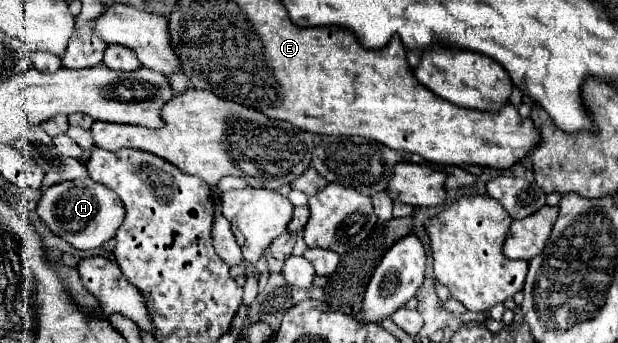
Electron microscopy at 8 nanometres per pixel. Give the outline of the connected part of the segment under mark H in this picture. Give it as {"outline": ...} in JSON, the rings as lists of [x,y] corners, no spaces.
{"outline":[[[91,178],[73,180],[69,184],[57,184],[49,188],[37,204],[37,214],[49,226],[49,230],[79,250],[99,248],[101,244],[111,240],[117,228],[121,226],[121,220],[125,218],[123,210],[125,208],[121,200],[117,200],[117,194],[93,182]]]}

